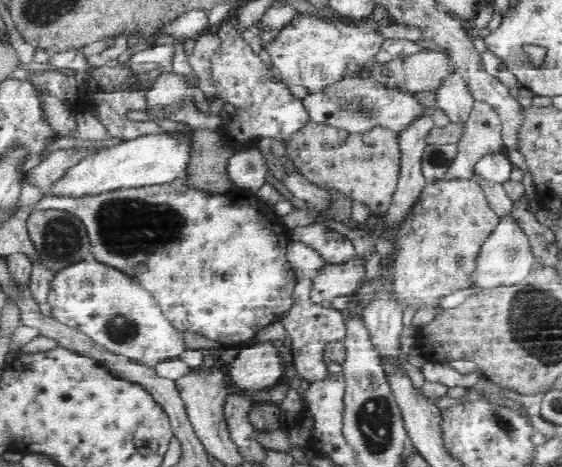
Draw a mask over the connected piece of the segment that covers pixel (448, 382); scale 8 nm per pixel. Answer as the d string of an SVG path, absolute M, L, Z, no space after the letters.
M426 360L421 372L425 377L425 381L440 383L447 387L474 388L483 377L478 370L464 375L451 368L448 363L435 363L430 360Z

